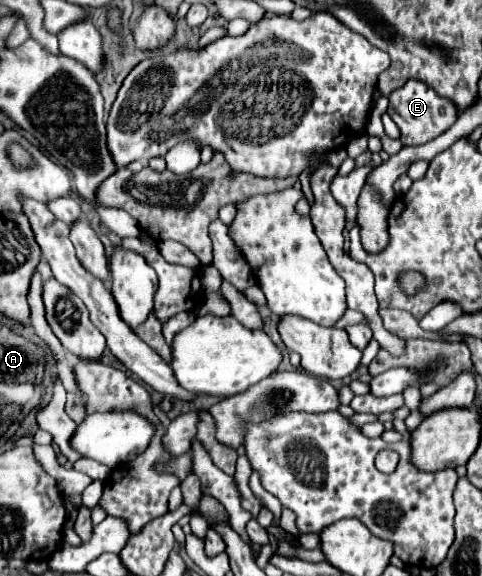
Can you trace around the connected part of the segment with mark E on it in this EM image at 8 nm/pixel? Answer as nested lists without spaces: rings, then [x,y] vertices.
[[[409,79],[403,87],[393,91],[393,95],[389,95],[387,113],[401,129],[403,145],[423,145],[435,137],[439,137],[441,133],[445,133],[457,121],[457,107],[453,107],[453,103],[449,103],[447,99],[437,97],[431,87],[427,87],[425,83],[421,83],[417,79]]]

